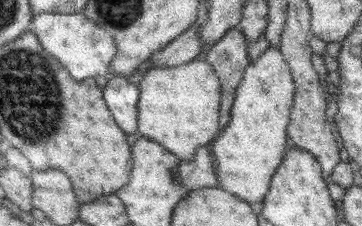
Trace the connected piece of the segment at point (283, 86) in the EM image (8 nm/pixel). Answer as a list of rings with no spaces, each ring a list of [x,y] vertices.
[[[269,47],[259,57],[250,62],[245,69],[241,83],[237,85],[231,116],[227,126],[221,131],[221,136],[209,147],[215,157],[216,175],[219,177],[219,188],[233,193],[237,198],[251,204],[264,202],[270,187],[273,173],[279,168],[287,149],[290,114],[294,102],[295,85],[278,48]]]

